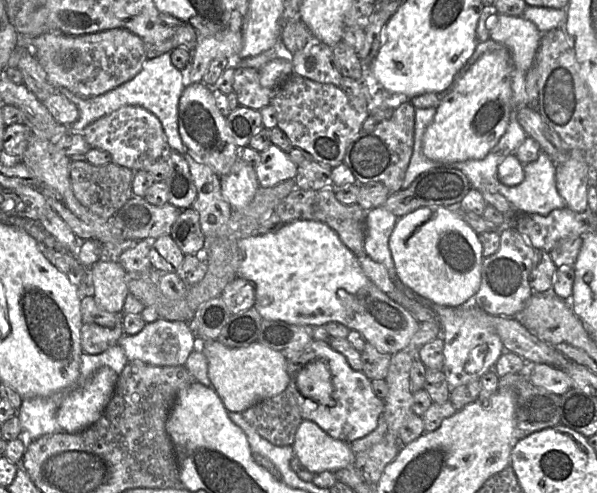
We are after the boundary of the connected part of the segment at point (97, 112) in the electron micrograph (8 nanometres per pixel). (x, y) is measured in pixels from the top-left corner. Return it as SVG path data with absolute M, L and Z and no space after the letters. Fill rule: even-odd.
M166 52L156 58L147 59L142 70L130 81L125 82L112 90L93 97L76 95L65 88L58 88L59 93L73 102L79 111L78 119L69 126L70 132L81 133L94 121L107 116L123 106L141 106L153 113L160 120L167 137L170 150L184 155L188 153L178 128L178 105L184 88L186 78L171 62L171 53Z

